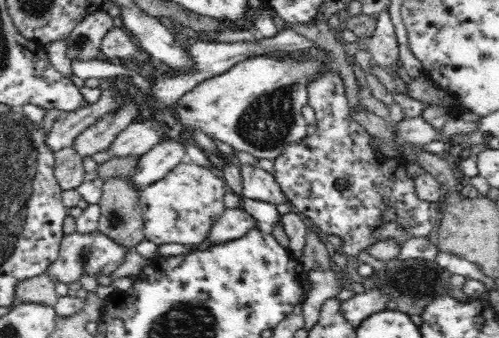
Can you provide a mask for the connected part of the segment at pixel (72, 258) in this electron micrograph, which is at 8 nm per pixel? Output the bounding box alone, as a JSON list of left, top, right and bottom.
[46,230,128,284]

